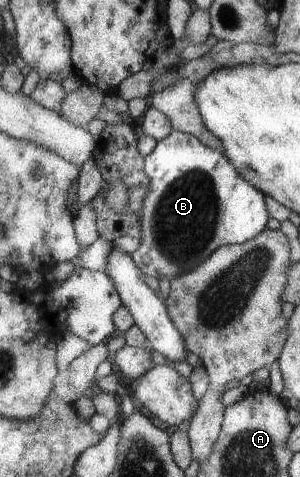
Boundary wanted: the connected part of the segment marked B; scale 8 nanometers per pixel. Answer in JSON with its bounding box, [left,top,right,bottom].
[131,130,271,281]

